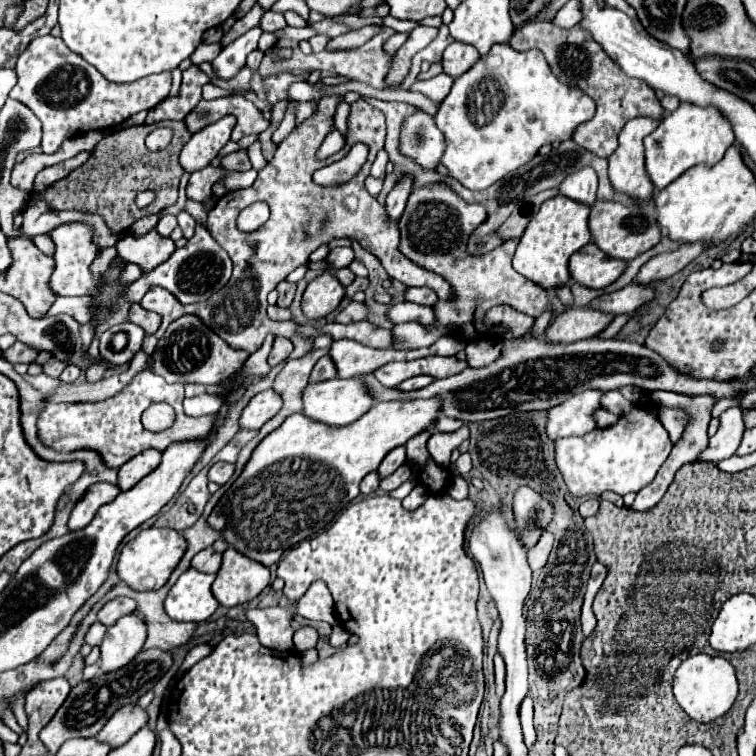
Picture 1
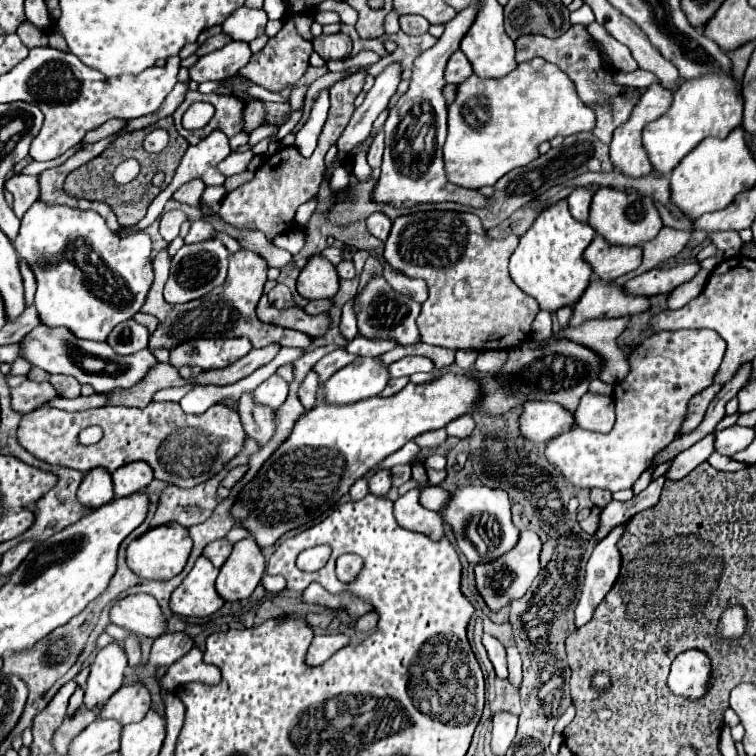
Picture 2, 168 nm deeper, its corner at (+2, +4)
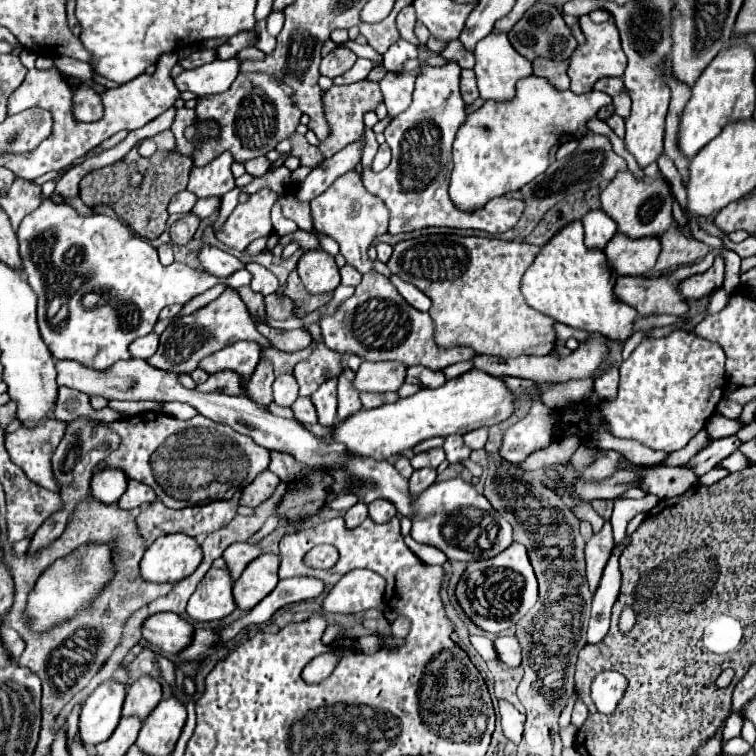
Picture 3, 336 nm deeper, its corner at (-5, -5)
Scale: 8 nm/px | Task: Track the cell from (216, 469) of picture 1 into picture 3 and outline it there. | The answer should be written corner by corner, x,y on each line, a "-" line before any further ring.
269,470
261,472
255,482
251,486
247,486
243,492
241,492
241,506
249,506
249,508
257,508
259,504
263,504
267,498
273,496
275,488
279,486
279,478
275,474
271,474

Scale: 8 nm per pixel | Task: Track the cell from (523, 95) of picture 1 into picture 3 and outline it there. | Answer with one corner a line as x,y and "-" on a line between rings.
539,76
519,80
517,96
509,102
487,100
477,112
467,116
455,136
453,174
449,184
451,202
463,212
473,212
497,196
521,190
547,170
549,148
587,136
587,120
597,116
597,110
607,104
611,104
611,96
605,92
559,92

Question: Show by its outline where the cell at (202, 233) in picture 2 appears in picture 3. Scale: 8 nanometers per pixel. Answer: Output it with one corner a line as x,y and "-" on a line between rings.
205,246
199,254
199,260
201,260
203,268
215,276
229,276
229,274
245,268
245,264
239,258
227,254
219,248
213,248
213,246

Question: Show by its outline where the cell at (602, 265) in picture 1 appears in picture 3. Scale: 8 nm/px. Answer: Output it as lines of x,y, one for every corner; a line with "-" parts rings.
615,234
605,248
605,254
619,276
643,276
655,266
659,250
659,236
627,238
625,234

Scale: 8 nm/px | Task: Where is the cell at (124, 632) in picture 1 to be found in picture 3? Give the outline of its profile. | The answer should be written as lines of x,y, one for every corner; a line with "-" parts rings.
103,682
83,704
79,716
79,740
85,746
105,742
119,724
125,700
125,686
119,682

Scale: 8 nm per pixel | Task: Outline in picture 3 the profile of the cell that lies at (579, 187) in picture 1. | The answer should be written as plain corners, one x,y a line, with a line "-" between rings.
591,210
581,220
585,226
585,244
593,250
605,250
607,242
615,236
617,226
603,210

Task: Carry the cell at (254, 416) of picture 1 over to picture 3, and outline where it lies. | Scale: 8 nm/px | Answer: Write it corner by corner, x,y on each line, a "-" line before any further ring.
283,374
283,376
275,378
273,396
279,406
291,406
297,400
297,392
299,392
299,388
297,388
293,374

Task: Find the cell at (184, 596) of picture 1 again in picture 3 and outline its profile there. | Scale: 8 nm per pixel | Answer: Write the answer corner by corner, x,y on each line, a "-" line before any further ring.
217,558
195,594
189,598
187,614
199,622
221,620
237,608
233,600
233,580
223,558

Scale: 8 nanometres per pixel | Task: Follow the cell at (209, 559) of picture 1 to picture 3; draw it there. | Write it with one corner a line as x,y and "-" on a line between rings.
249,542
231,544
223,552
223,558
225,558
225,562
229,564
229,570
231,570
231,578
237,580
241,576
241,572
249,566
249,562
253,562
259,554
261,554
261,548
257,544
249,544

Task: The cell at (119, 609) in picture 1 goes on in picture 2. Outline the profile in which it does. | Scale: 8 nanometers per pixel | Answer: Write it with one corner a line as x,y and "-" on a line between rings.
128,595
110,609
110,623
134,631
142,637
162,635
166,621
152,595

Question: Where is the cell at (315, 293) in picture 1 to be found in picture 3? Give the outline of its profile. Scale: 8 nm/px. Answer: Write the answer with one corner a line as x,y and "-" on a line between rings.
305,250
297,262
299,278
311,294
333,292
339,286
339,268
325,250

